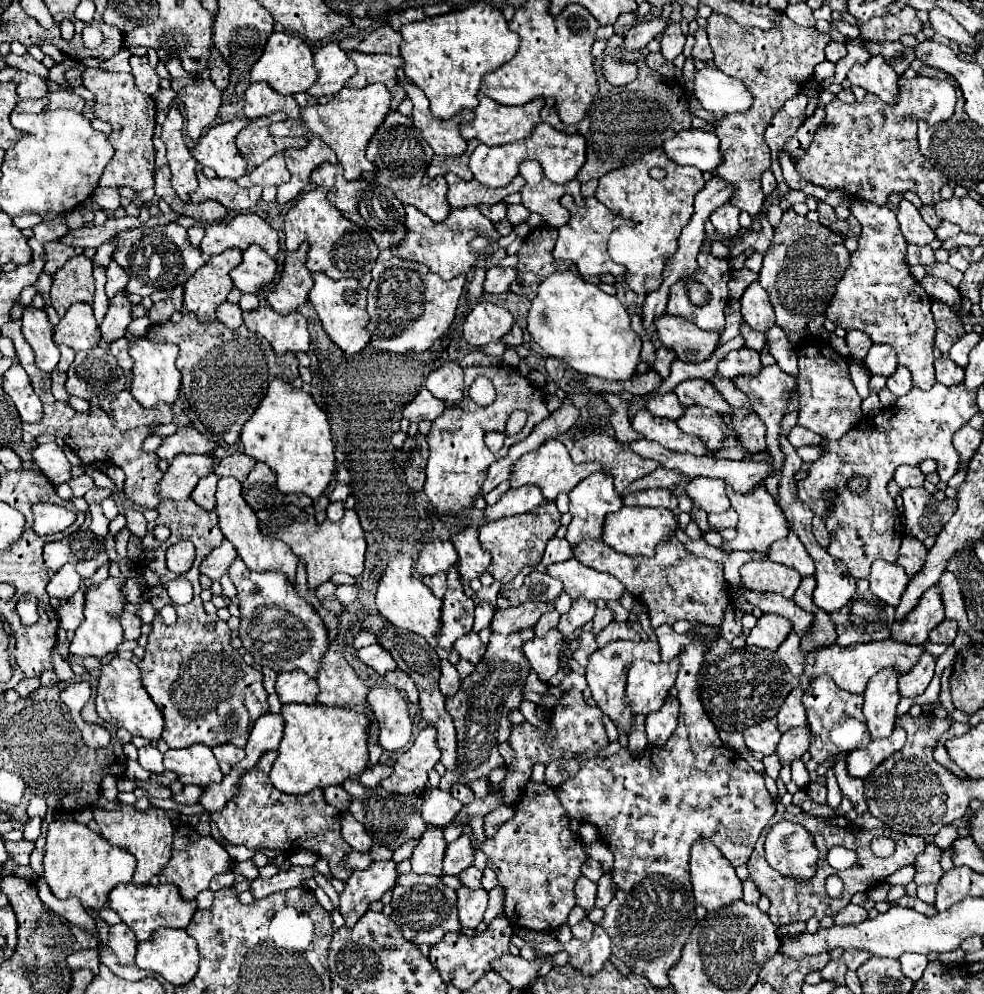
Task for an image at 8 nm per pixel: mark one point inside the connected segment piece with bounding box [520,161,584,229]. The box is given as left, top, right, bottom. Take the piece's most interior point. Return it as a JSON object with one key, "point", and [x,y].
{"point":[539,195]}

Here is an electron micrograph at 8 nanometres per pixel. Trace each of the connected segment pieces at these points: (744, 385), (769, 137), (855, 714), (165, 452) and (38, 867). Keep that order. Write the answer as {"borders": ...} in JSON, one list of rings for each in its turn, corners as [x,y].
{"borders":[[[[768,365],[768,367],[760,369],[760,373],[754,375],[754,377],[742,375],[742,377],[734,377],[732,381],[734,381],[736,389],[740,389],[742,393],[748,395],[754,413],[766,423],[766,443],[768,443],[770,455],[774,457],[772,467],[774,467],[774,469],[782,469],[782,461],[784,461],[784,459],[782,459],[782,451],[780,451],[780,447],[778,447],[778,433],[780,433],[780,421],[782,421],[782,417],[784,417],[784,413],[786,413],[786,409],[788,409],[790,395],[796,391],[796,379],[794,379],[792,375],[788,375],[788,373],[784,373],[780,367]]],[[[802,91],[798,97],[794,99],[788,99],[782,109],[772,117],[770,125],[766,127],[766,143],[770,147],[770,153],[772,153],[772,173],[778,181],[778,191],[780,195],[788,193],[788,185],[784,183],[784,177],[782,177],[782,169],[780,169],[780,163],[778,163],[778,153],[782,151],[782,145],[798,131],[798,127],[802,125],[804,121],[804,111],[806,111],[806,103],[808,103],[808,97],[806,93]]],[[[818,675],[810,679],[810,687],[802,697],[808,715],[808,729],[812,733],[808,753],[816,763],[824,763],[838,751],[852,751],[870,743],[866,719],[862,715],[862,695],[852,695],[838,689],[832,677]]],[[[180,427],[172,437],[164,437],[162,445],[158,447],[156,455],[164,461],[172,461],[176,455],[182,453],[200,453],[206,455],[210,449],[214,449],[216,443],[198,433],[194,427]]],[[[34,849],[30,856],[30,867],[38,877],[43,877],[44,849]]]]}

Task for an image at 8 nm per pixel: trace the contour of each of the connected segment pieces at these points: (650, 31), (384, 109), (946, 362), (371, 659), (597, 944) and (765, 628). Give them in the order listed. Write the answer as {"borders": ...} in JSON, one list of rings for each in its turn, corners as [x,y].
{"borders":[[[[654,17],[654,19],[650,19],[650,21],[642,21],[642,23],[634,25],[634,27],[626,33],[626,37],[624,37],[622,51],[624,51],[624,53],[630,53],[630,51],[640,51],[640,49],[644,49],[658,33],[664,31],[666,25],[668,25],[668,23],[664,23],[664,19],[660,19],[660,17]]],[[[372,83],[362,89],[348,89],[344,87],[340,93],[336,93],[326,105],[314,105],[304,107],[300,113],[300,119],[286,119],[282,123],[272,123],[270,133],[274,137],[318,137],[322,139],[336,155],[338,163],[344,167],[344,177],[348,181],[360,179],[362,173],[374,171],[376,167],[366,159],[366,145],[370,137],[376,133],[376,129],[382,125],[390,111],[390,91],[382,83]]],[[[940,357],[934,361],[934,369],[936,369],[936,381],[942,385],[958,385],[960,381],[964,381],[964,369],[958,367],[952,359],[948,357]]],[[[378,643],[358,649],[358,659],[360,659],[364,665],[372,667],[378,675],[384,675],[384,673],[396,669],[394,659],[390,657],[390,653],[386,653]]],[[[596,925],[588,943],[572,939],[570,943],[564,944],[564,951],[568,951],[572,967],[580,969],[582,973],[598,973],[612,955],[612,945],[606,931]]],[[[768,613],[758,619],[756,627],[746,639],[746,645],[776,651],[790,631],[792,631],[792,623],[786,617],[776,617],[774,613]]]]}

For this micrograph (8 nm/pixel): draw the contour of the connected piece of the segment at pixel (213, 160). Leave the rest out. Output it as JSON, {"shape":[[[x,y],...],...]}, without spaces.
{"shape":[[[234,119],[222,125],[212,127],[204,137],[198,139],[192,155],[204,167],[212,167],[218,177],[238,179],[246,175],[248,163],[238,153],[234,139],[240,129],[244,129],[250,121],[248,119]]]}

